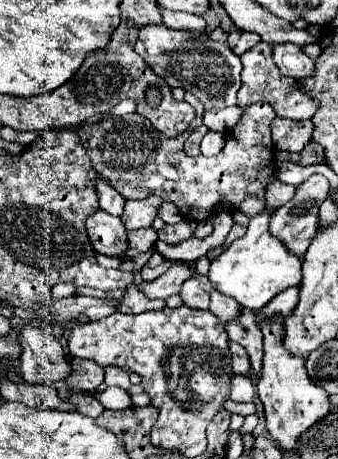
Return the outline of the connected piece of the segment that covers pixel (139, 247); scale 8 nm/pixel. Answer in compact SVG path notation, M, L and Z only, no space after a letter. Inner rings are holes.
M148 227L148 229L136 229L136 231L128 231L128 243L130 249L122 255L122 261L128 261L140 253L152 251L158 243L158 231Z

